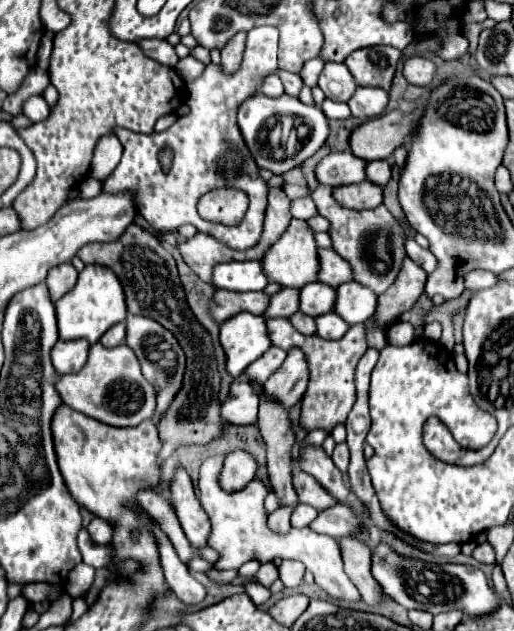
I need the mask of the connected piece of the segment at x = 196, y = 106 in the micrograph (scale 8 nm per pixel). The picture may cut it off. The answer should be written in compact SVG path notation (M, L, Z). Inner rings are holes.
M259 26L247 32L247 48L243 64L233 76L225 76L221 66L209 64L205 72L189 86L187 104L191 112L179 116L165 132L137 134L125 128L115 128L115 136L123 144L123 158L113 174L101 182L101 190L117 194L121 190L135 192L137 212L155 230L177 230L183 224L197 226L199 232L213 234L233 250L247 250L257 244L263 230L263 214L267 206L267 182L259 176L259 168L249 154L237 126L239 106L257 92L261 80L277 70L277 28ZM169 148L173 152L169 172L161 170L157 154ZM215 188L237 188L249 196L249 208L241 224L223 226L203 220L197 212L199 198Z

